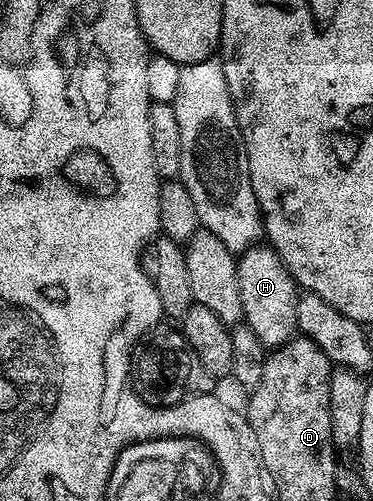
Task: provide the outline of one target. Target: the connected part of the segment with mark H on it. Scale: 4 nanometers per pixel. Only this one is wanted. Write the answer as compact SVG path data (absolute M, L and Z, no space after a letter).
M251 244L237 255L242 318L245 325L256 332L263 346L277 348L295 337L298 330L296 304L300 290L274 247L269 244L260 245Z

